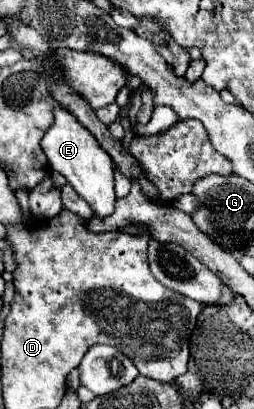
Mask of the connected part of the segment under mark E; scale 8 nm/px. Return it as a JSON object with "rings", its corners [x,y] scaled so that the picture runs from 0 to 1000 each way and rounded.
{"rings":[[[213,264],[213,303],[173,328],[157,357],[189,386],[197,411],[213,421],[236,421],[386,528],[425,528],[433,518],[449,518],[449,396],[425,372],[402,367],[386,342],[370,342],[370,333],[260,264]]]}

